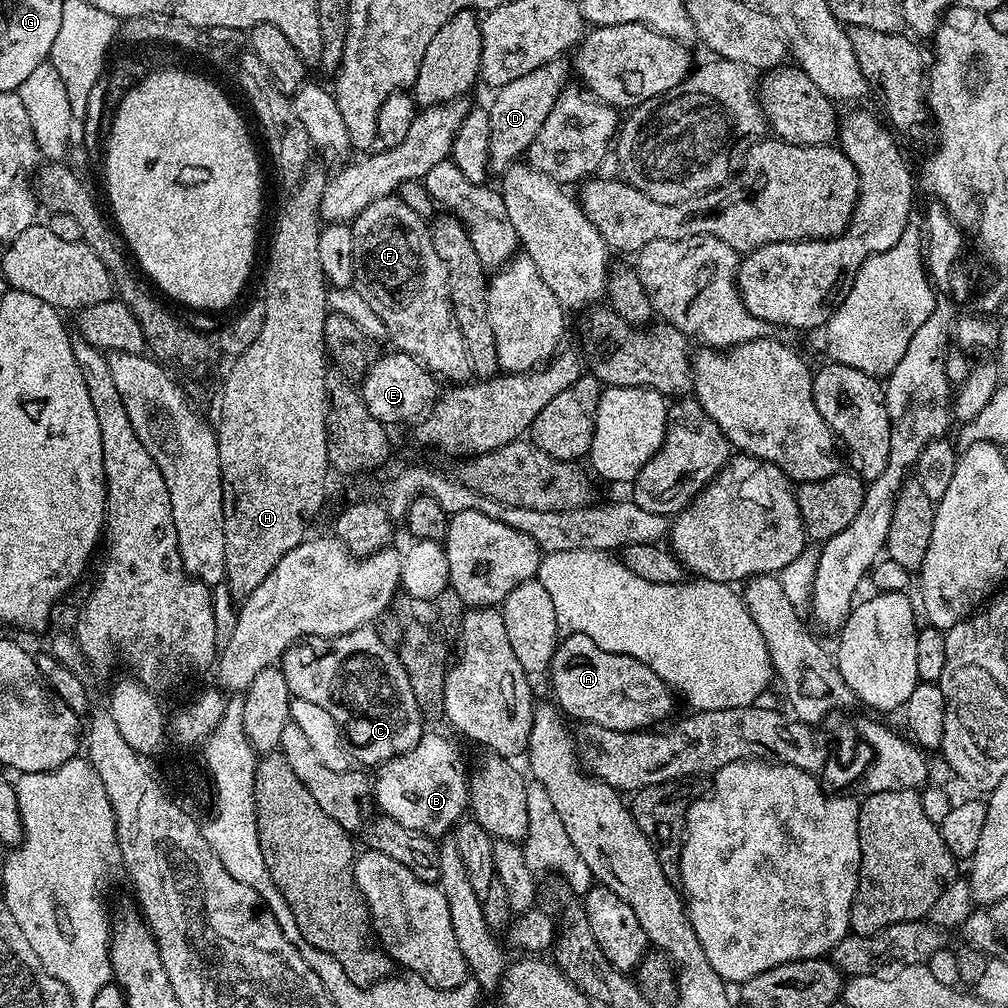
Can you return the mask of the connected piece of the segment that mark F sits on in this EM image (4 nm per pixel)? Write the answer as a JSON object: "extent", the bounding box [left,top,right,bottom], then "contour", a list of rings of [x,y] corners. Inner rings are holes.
{"extent":[350,194,472,382],"contour":[[[393,194],[370,202],[370,206],[366,206],[362,210],[362,214],[358,214],[355,220],[351,221],[350,227],[354,234],[354,287],[358,294],[362,294],[362,298],[366,298],[370,310],[374,310],[374,314],[378,314],[378,318],[382,318],[382,322],[388,331],[387,339],[392,340],[391,347],[397,352],[410,354],[419,364],[423,364],[429,372],[437,377],[443,378],[445,376],[446,379],[452,380],[448,382],[467,381],[472,376],[470,354],[466,354],[466,342],[462,342],[462,330],[458,330],[458,322],[454,318],[454,310],[450,302],[450,286],[446,282],[446,266],[442,266],[442,258],[438,258],[438,250],[434,250],[434,238],[432,237],[429,221],[414,213],[409,206],[406,206],[405,202],[402,202],[396,194]]]}

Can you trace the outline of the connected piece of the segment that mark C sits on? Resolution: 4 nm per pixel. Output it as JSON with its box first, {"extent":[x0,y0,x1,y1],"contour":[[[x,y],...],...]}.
{"extent":[278,626,426,766],"contour":[[[365,626],[358,630],[350,630],[350,634],[331,637],[327,641],[328,648],[321,652],[312,652],[311,643],[300,642],[288,649],[279,661],[278,667],[284,673],[286,686],[293,697],[306,702],[318,702],[322,710],[328,711],[334,722],[338,722],[340,731],[350,749],[350,756],[357,765],[379,766],[398,754],[406,754],[406,750],[414,750],[414,746],[426,731],[426,721],[418,710],[418,702],[414,702],[414,690],[410,690],[410,678],[406,678],[406,670],[402,666],[399,655],[375,632],[375,627]]]}

